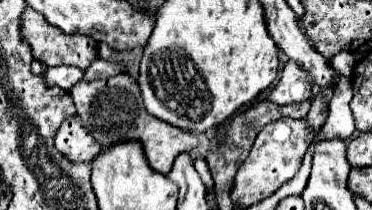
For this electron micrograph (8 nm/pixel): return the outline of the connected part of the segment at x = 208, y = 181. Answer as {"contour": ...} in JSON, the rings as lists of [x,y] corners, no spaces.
{"contour":[[[198,158],[194,162],[194,167],[195,167],[196,171],[199,173],[205,186],[208,189],[213,188],[214,187],[214,181],[213,181],[213,178],[211,176],[211,173],[210,173],[210,170],[208,168],[206,161],[202,158]]]}

